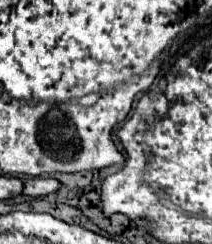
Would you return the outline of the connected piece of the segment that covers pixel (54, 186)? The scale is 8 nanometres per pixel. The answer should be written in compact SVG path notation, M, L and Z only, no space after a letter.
M27 178L23 194L39 198L39 196L49 196L57 192L59 188L61 188L61 182L55 178Z

